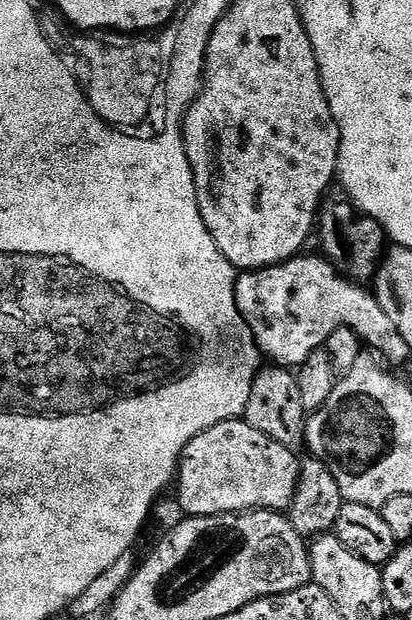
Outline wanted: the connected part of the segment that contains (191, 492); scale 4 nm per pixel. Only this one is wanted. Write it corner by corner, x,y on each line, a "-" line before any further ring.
243,418
227,419
194,437
178,464
176,495
188,517
242,511
287,512
300,486
301,460
293,448
258,433

